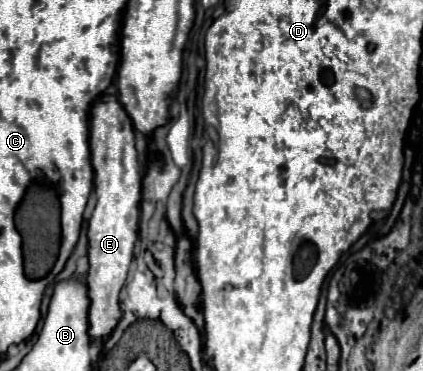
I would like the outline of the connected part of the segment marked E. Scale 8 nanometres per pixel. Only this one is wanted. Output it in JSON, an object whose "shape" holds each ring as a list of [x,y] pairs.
{"shape":[[[102,96],[92,108],[90,122],[90,152],[94,168],[94,192],[98,196],[98,202],[88,222],[90,268],[84,280],[90,296],[88,334],[96,342],[108,340],[122,318],[120,290],[126,284],[128,268],[134,258],[134,244],[138,240],[140,172],[132,134],[132,122],[120,102],[114,96]]]}

